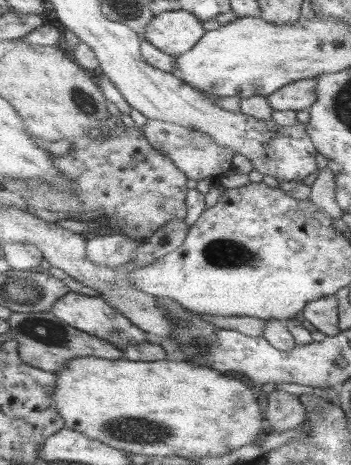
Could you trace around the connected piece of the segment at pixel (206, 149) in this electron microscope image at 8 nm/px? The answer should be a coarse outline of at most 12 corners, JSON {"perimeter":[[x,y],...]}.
{"perimeter":[[160,120],[140,128],[200,182],[234,169],[233,151],[203,131]]}

